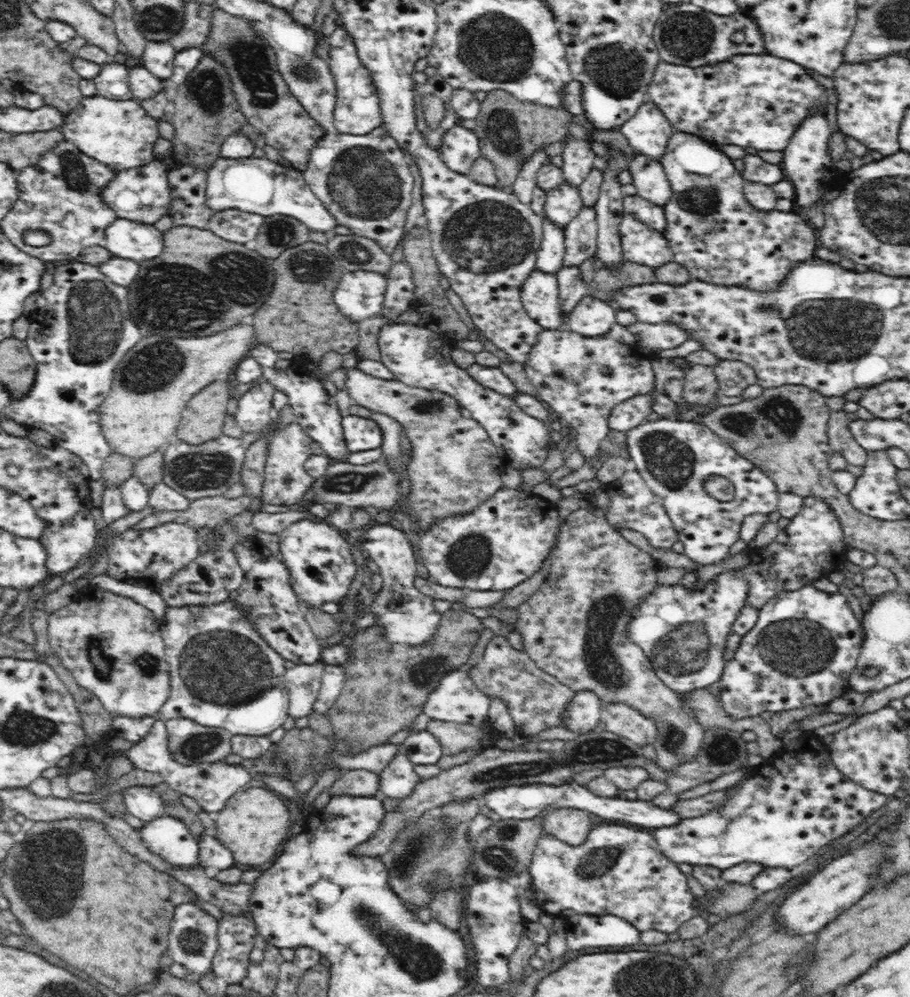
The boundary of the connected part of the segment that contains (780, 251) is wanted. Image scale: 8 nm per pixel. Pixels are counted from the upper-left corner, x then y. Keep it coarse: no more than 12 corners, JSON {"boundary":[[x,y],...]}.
{"boundary":[[674,130],[663,236],[692,278],[774,291],[814,256],[718,145]]}

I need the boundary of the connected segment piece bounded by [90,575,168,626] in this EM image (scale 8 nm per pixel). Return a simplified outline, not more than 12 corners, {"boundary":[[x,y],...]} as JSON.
{"boundary":[[95,575],[90,583],[135,599],[159,626],[168,604],[156,590]]}

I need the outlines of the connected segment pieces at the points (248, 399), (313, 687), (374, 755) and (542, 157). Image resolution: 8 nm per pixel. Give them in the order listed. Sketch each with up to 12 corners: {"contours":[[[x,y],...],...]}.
{"contours":[[[263,381],[240,397],[234,417],[260,435],[274,419],[275,386]],[[322,661],[296,663],[283,686],[289,716],[309,716],[324,675]],[[385,743],[353,756],[332,752],[339,769],[362,768],[379,776],[400,745]],[[538,149],[522,166],[511,192],[531,205],[539,169],[549,162]]]}

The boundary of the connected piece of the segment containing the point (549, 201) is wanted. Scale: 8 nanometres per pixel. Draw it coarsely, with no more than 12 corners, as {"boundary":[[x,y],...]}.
{"boundary":[[564,182],[547,192],[545,216],[565,229],[583,203],[578,187]]}

